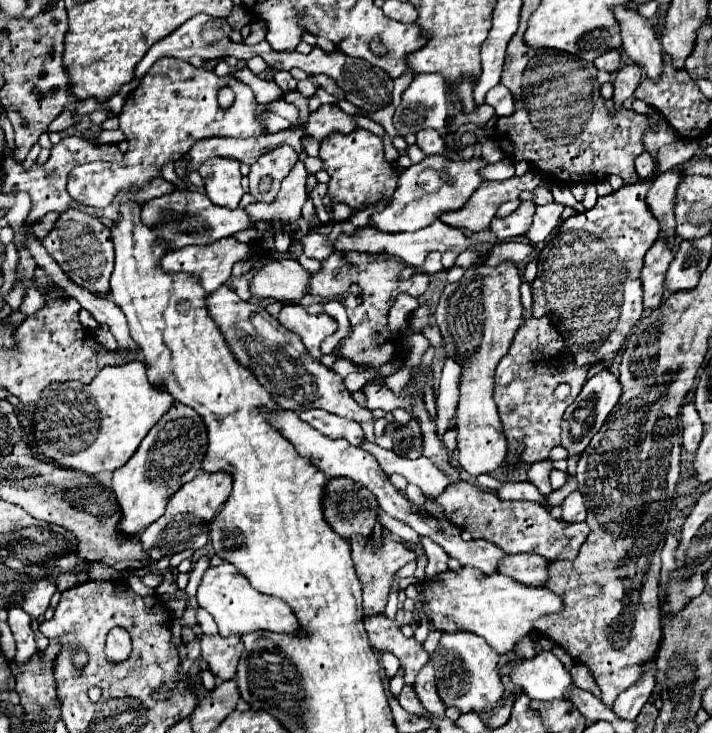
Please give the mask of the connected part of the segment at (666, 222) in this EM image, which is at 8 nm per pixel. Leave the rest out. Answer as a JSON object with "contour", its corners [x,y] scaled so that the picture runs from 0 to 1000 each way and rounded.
{"contour":[[[938,231],[933,236],[927,236],[919,244],[919,252],[913,258],[913,285],[919,285],[919,293],[927,302],[930,315],[935,318],[935,323],[941,323],[941,334],[947,334],[947,282],[949,282],[949,255],[952,250],[963,241],[963,236],[952,233],[952,231]]]}

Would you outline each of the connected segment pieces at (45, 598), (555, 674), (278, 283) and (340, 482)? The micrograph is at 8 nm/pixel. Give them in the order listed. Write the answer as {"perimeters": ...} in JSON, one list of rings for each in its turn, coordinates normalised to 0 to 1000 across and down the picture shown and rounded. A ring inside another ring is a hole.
{"perimeters":[[[[67,790],[51,793],[42,801],[42,809],[37,809],[34,823],[31,823],[31,831],[44,842],[52,840],[51,836],[62,836],[67,831],[67,823],[70,823],[76,806],[79,806],[76,793],[67,793]]],[[[758,888],[750,899],[728,905],[716,915],[716,926],[756,956],[789,954],[806,935],[801,915],[772,888]]],[[[379,353],[354,381],[354,402],[388,408],[396,413],[419,413],[435,389],[435,372],[413,353]]],[[[466,651],[461,653],[452,675],[452,700],[458,714],[475,727],[480,735],[492,738],[494,730],[520,730],[525,716],[531,714],[531,683],[520,667],[497,659],[489,651]]]]}

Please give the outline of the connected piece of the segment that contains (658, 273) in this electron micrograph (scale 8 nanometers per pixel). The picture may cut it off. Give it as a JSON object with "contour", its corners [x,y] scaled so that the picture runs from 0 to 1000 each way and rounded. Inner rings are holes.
{"contour":[[[927,321],[907,345],[907,359],[899,375],[904,389],[904,419],[921,422],[927,416],[933,402],[933,378],[944,353],[947,353],[947,340],[938,334],[935,323]]]}

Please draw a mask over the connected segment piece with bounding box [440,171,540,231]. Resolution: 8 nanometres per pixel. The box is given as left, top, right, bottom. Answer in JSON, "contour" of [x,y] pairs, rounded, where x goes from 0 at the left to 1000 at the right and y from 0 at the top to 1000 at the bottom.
{"contour":[[[744,233],[733,241],[722,239],[708,247],[680,247],[649,285],[618,293],[618,302],[629,304],[635,310],[677,315],[688,307],[691,296],[697,293],[697,285],[705,277],[725,274],[733,261],[747,261],[756,252],[758,252],[758,244],[750,233]]]}

